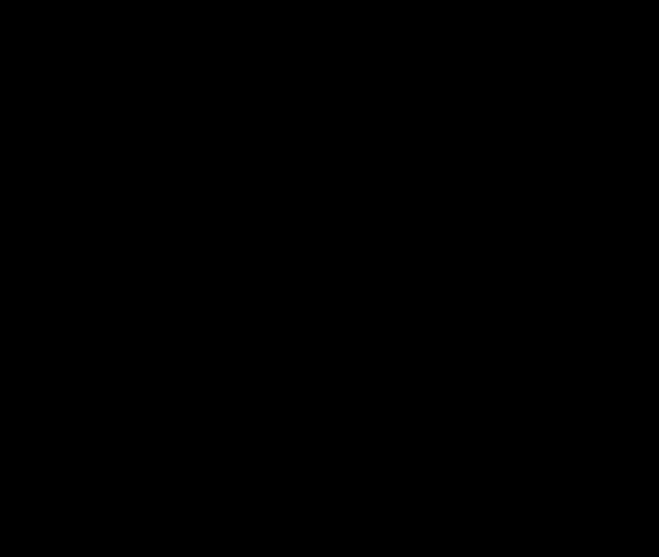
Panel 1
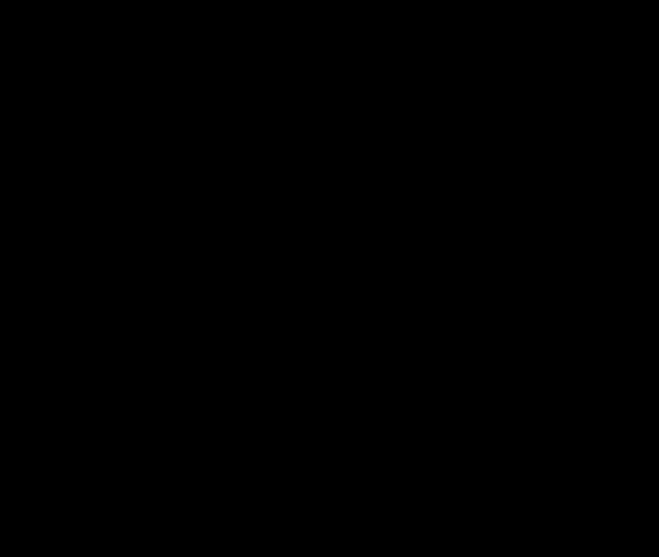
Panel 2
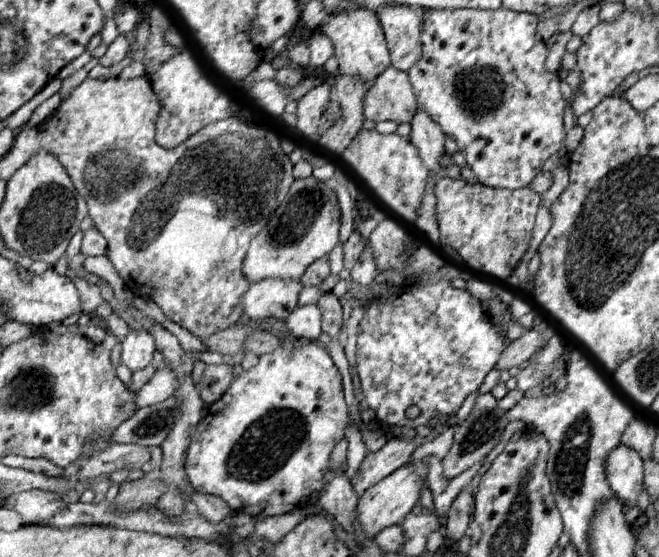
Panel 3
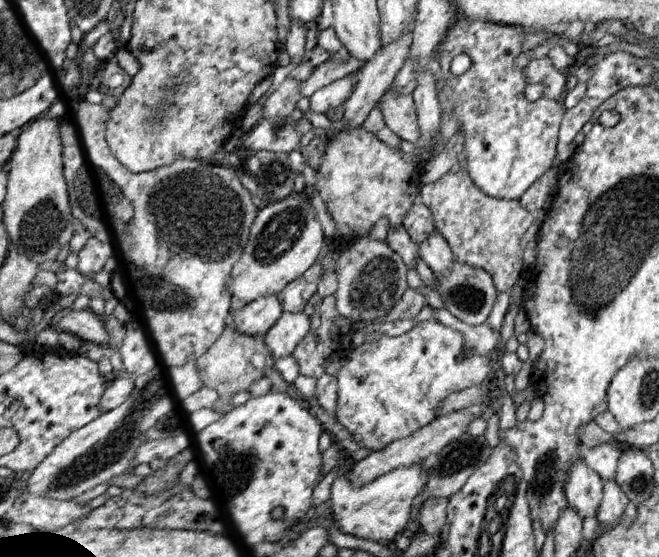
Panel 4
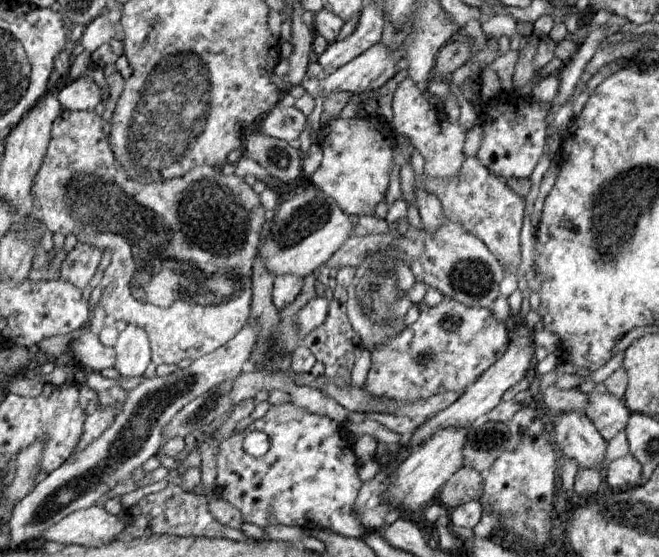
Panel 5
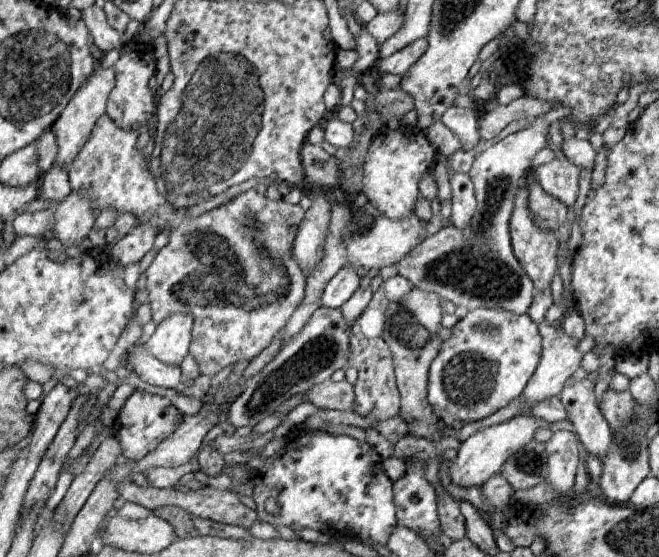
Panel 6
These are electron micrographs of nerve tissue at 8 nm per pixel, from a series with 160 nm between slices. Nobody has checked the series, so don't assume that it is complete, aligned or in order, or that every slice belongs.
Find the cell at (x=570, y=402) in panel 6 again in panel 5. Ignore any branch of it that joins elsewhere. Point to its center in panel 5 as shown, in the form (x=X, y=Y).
(x=576, y=436)

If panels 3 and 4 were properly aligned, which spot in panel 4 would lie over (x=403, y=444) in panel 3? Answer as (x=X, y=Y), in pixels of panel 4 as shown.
(x=373, y=474)

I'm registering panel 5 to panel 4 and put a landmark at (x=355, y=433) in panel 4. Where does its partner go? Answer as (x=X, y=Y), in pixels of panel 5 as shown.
(x=374, y=423)

